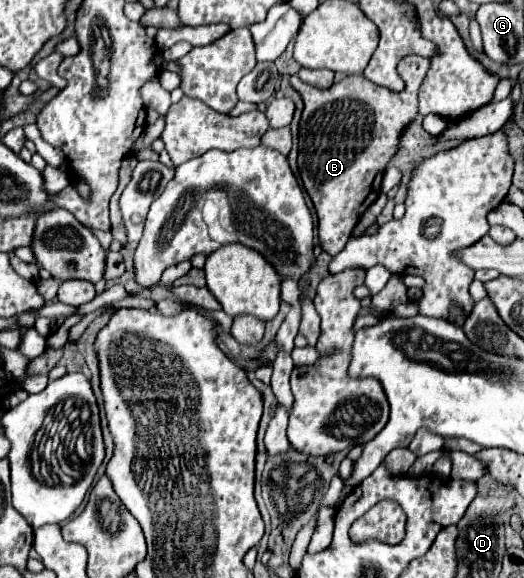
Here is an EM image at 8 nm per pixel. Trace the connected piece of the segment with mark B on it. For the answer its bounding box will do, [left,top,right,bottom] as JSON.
[290,55,430,257]

